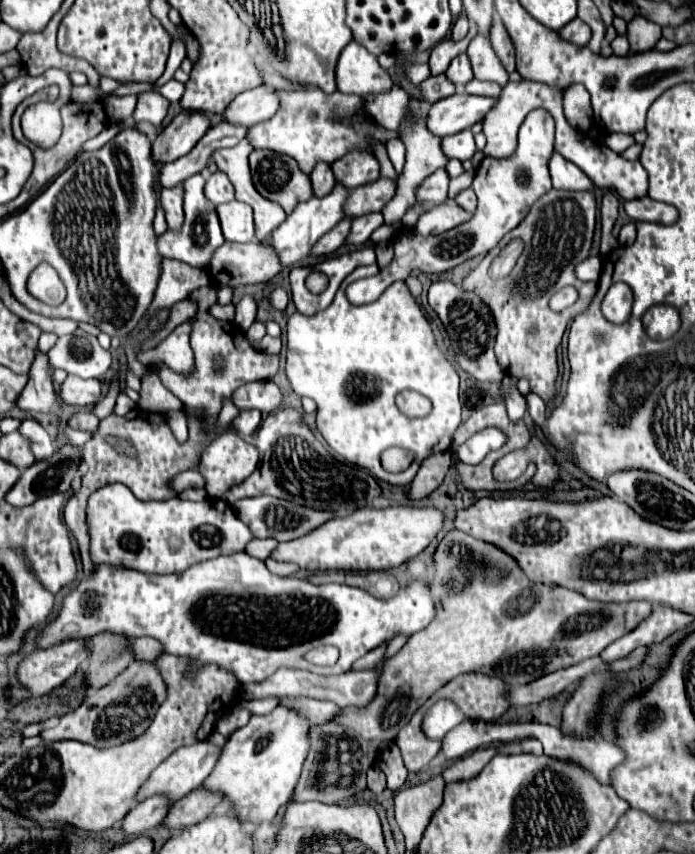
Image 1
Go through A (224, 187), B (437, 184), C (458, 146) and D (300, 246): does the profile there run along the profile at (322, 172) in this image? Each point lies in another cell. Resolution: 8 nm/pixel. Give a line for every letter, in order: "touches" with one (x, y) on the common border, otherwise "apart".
A: apart
B: apart
C: apart
D: touches (325, 194)

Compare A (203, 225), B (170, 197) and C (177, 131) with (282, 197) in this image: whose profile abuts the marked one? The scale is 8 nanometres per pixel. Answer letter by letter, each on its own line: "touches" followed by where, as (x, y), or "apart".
A: apart
B: apart
C: apart

